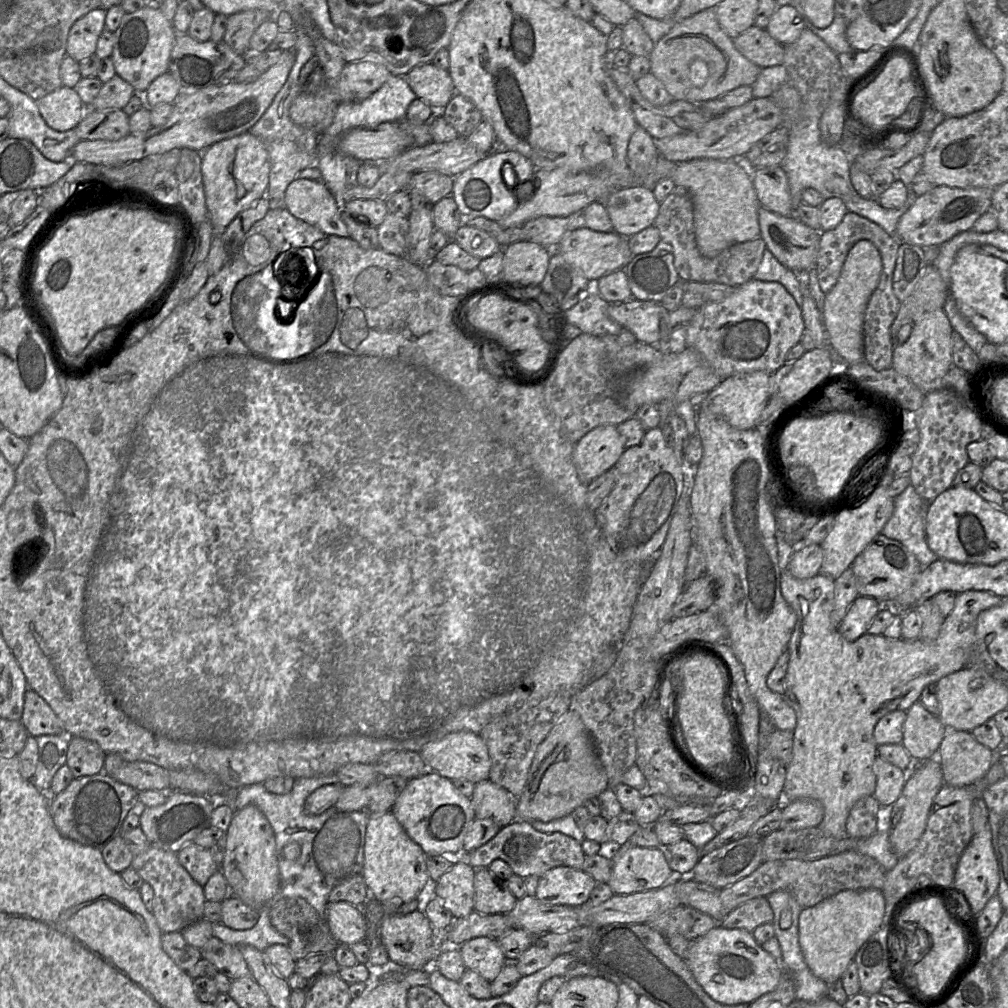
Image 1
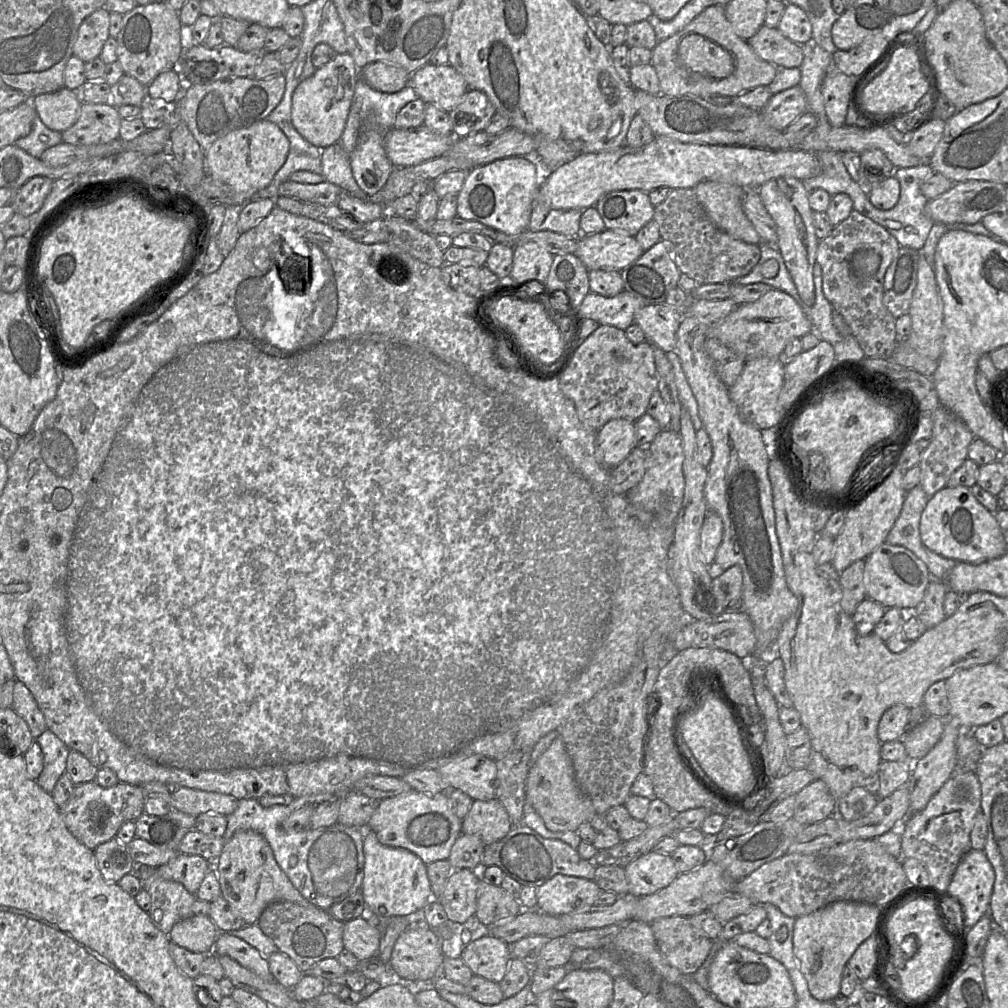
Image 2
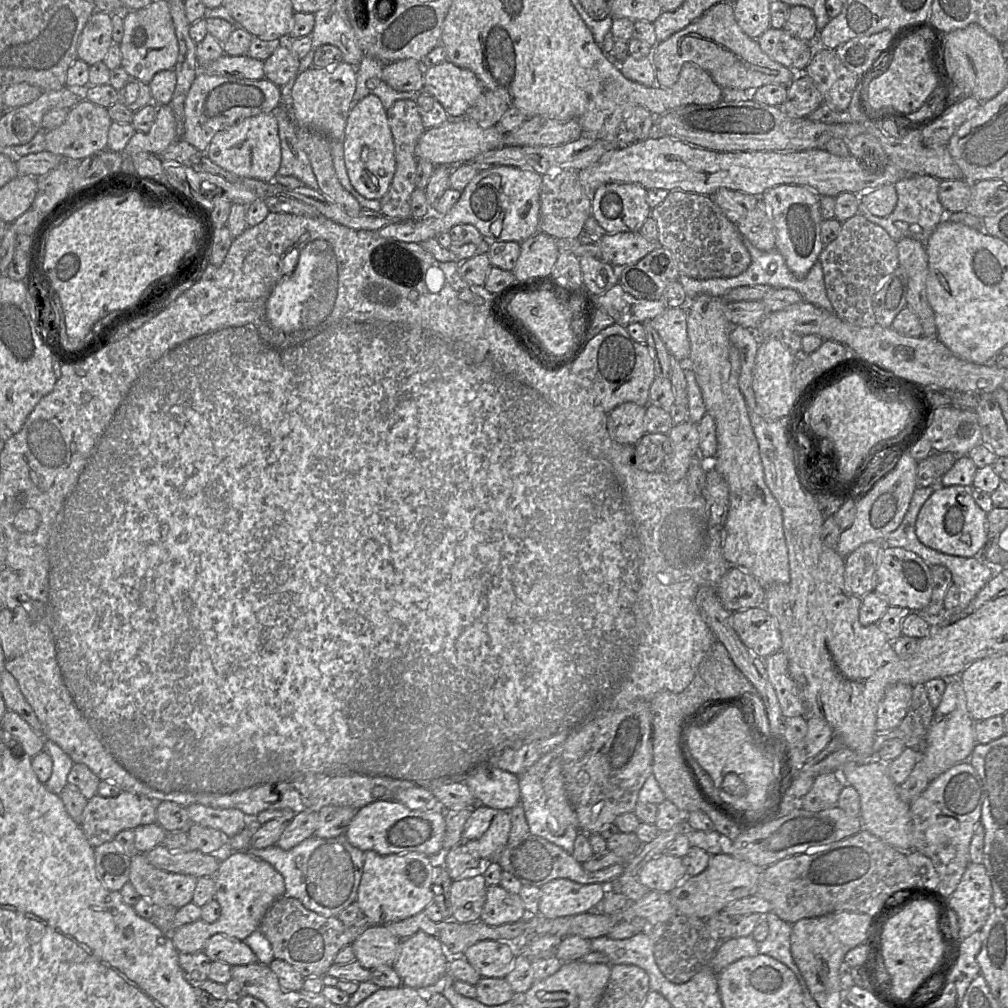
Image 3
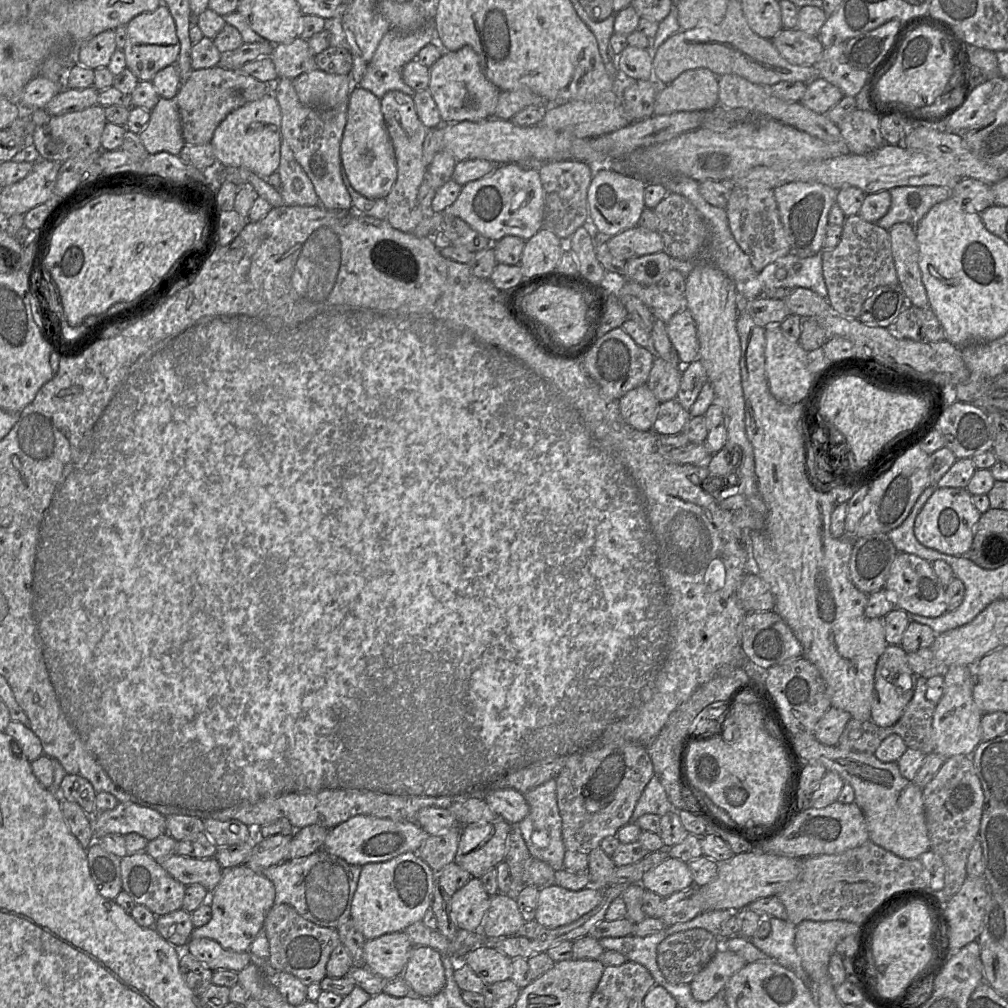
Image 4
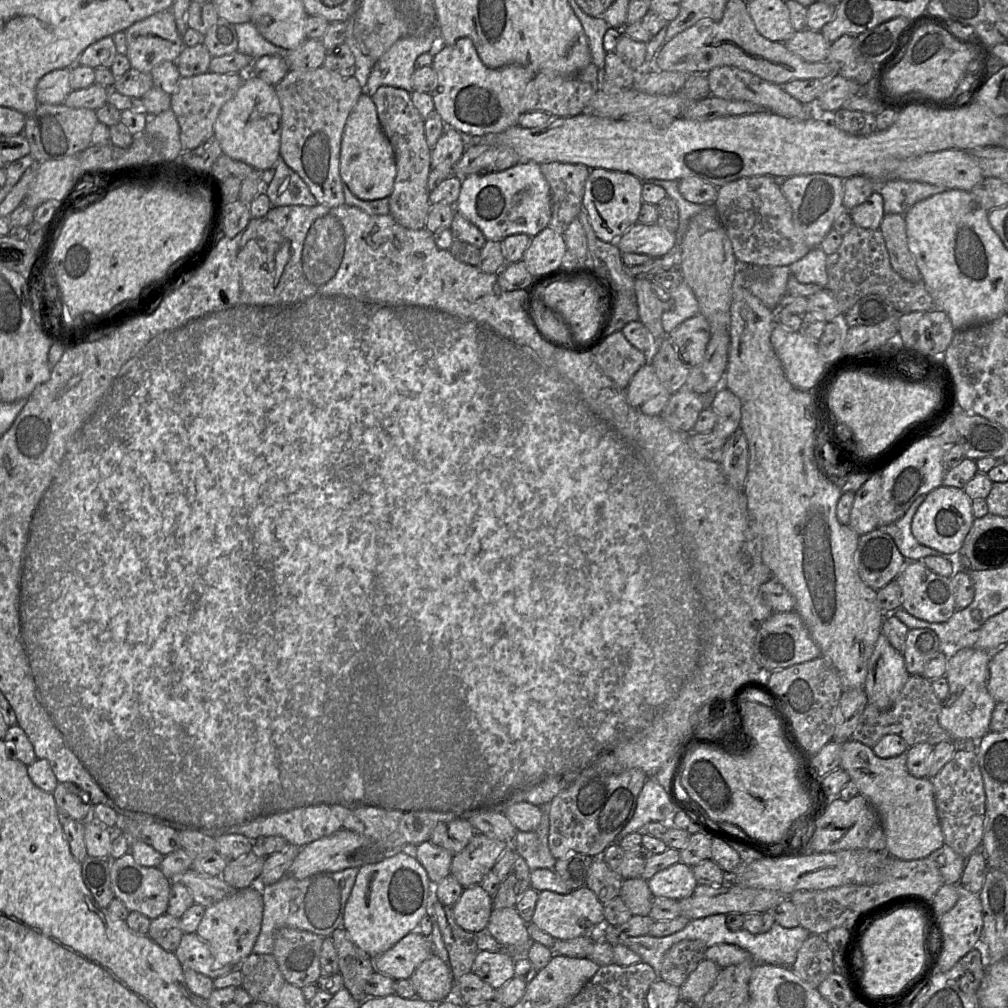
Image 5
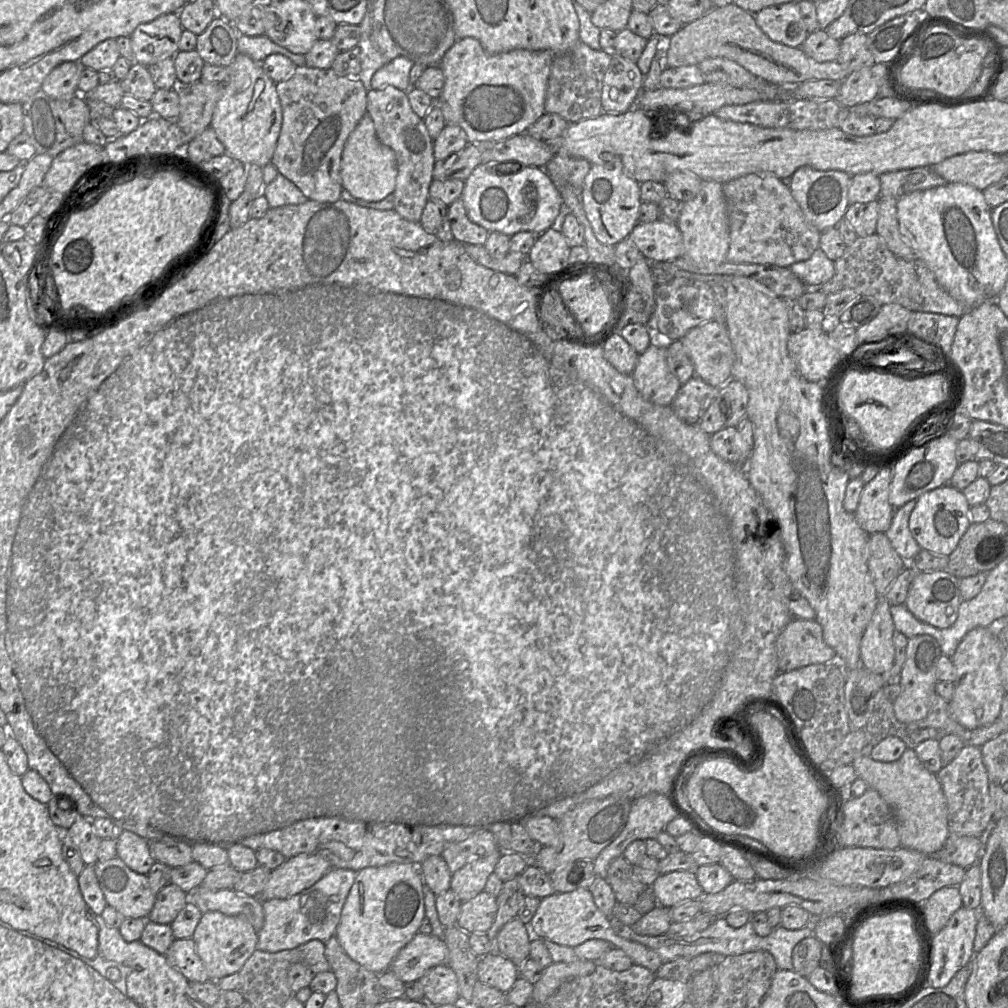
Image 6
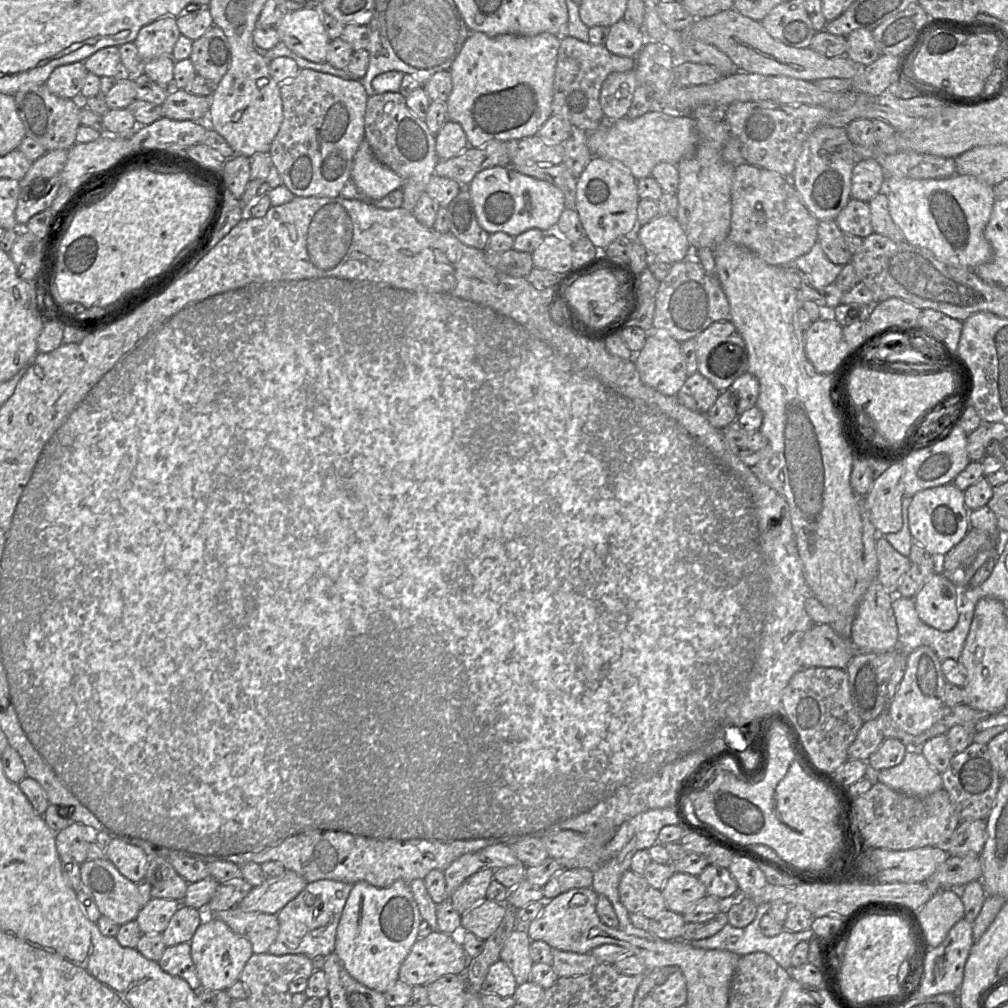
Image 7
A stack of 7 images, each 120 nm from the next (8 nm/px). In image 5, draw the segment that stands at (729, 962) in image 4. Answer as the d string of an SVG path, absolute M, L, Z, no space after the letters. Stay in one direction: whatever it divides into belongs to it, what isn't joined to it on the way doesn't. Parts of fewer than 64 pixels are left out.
M702 960L680 987L680 997L694 1005L700 1005L704 996L715 984L722 968L711 960Z

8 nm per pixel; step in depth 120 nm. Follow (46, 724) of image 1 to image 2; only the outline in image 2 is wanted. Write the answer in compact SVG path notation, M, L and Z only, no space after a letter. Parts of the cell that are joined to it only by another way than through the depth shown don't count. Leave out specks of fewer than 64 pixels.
M16 680L14 685L12 708L25 720L34 739L47 729L45 717L35 698L20 680Z

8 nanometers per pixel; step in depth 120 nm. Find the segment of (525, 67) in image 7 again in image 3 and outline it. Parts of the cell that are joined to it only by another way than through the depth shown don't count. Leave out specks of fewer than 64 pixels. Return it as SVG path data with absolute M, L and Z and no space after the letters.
M445 60L437 65L424 68L423 90L436 98L449 118L464 118L466 111L475 104L485 89L472 71Z

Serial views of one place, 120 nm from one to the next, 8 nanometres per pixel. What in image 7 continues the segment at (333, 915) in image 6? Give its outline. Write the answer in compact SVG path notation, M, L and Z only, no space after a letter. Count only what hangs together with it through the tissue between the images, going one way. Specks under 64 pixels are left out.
M333 880L308 883L301 893L276 914L279 931L267 953L304 954L310 959L331 954L335 948L338 923L352 887L352 884Z

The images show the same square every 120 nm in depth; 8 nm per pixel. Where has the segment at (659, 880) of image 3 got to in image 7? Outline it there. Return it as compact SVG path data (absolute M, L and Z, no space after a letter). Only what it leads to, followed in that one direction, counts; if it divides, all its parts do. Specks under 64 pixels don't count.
M675 872L663 885L661 894L666 909L684 914L697 901L705 897L705 886L697 876Z

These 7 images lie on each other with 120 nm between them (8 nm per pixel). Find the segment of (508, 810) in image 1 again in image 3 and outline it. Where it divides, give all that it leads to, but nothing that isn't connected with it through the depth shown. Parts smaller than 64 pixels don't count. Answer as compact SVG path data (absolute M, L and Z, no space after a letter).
M477 804L464 825L460 844L486 863L494 860L504 849L510 828L509 811Z

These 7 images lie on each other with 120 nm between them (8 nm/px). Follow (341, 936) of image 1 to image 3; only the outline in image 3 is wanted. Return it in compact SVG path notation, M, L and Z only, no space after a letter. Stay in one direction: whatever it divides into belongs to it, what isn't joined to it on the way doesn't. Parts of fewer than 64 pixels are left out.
M376 925L368 927L351 946L356 961L372 971L381 965L394 968L400 941L386 925Z

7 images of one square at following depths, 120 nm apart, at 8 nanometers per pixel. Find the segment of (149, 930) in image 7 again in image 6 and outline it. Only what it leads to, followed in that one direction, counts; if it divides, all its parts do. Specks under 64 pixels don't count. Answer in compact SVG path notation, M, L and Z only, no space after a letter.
M175 884L164 886L157 894L147 919L158 924L170 924L188 903L188 893Z

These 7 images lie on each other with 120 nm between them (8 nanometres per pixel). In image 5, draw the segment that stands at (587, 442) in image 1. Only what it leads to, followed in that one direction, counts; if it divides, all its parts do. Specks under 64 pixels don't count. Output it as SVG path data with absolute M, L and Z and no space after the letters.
M648 362L632 377L626 396L629 404L649 416L660 416L671 394L659 380L653 365Z

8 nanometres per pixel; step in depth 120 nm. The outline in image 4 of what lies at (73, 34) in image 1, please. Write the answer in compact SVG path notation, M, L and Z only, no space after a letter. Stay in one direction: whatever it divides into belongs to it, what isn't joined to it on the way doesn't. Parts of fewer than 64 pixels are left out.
M114 30L103 31L81 45L78 63L93 70L107 67L116 49Z

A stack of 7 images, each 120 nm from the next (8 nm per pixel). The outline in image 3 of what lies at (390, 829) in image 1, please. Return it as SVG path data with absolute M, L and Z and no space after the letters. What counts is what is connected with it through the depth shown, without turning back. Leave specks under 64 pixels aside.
M373 850L364 852L364 866L356 902L372 925L387 925L414 916L433 902L433 871L435 861L422 853L380 855Z

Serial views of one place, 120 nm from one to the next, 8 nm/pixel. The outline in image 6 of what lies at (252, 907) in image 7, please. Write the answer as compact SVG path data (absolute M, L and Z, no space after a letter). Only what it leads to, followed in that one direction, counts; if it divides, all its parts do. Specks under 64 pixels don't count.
M296 855L271 872L259 898L288 899L311 887L331 869L330 862L321 855Z

